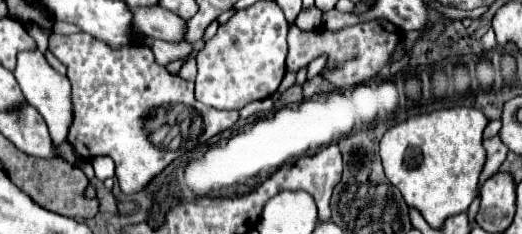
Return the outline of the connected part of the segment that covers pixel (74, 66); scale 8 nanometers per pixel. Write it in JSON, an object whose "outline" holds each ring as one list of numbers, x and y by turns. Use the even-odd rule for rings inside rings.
{"outline":[[49,35,49,49,53,55,67,67,67,77,71,79,75,117,69,127,67,143,83,157,83,147,89,157,109,155,115,161,115,177,121,185,121,191,131,195,141,191,159,171,163,171,171,159,183,155,183,151,175,145,179,139,211,139,213,135,233,127,239,121,239,111,219,111,213,107,203,107,197,103,191,81,181,79,179,75,171,75,163,65,159,65,153,57,153,51,143,41,127,43,119,49,87,35]]}

